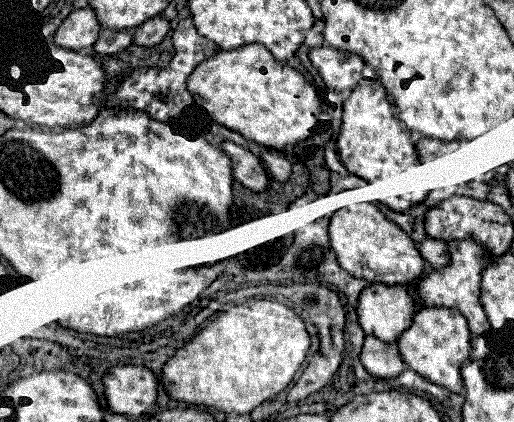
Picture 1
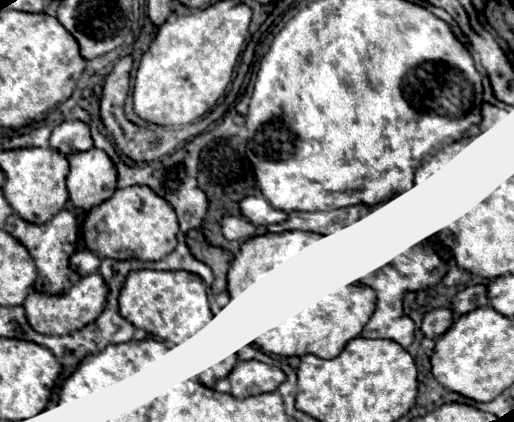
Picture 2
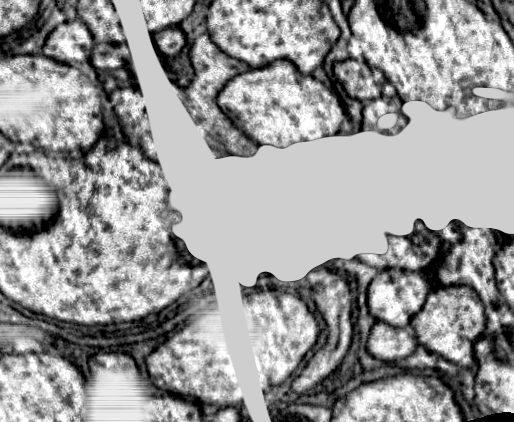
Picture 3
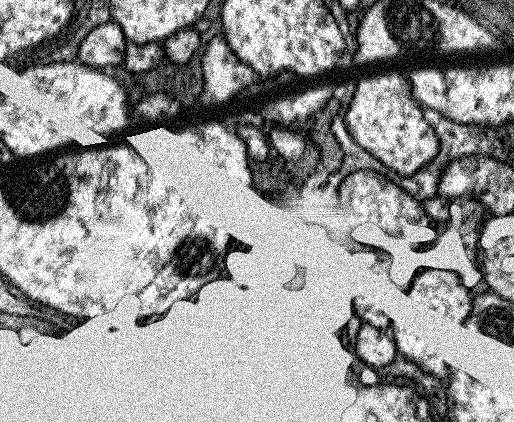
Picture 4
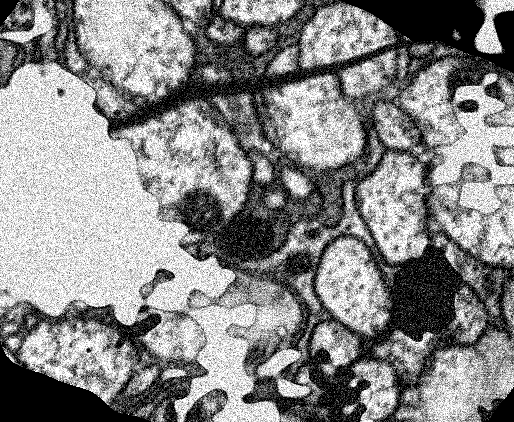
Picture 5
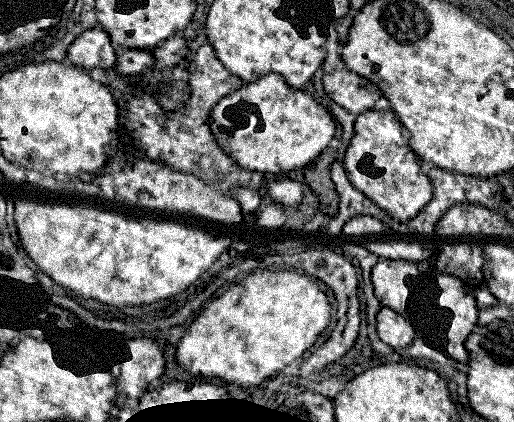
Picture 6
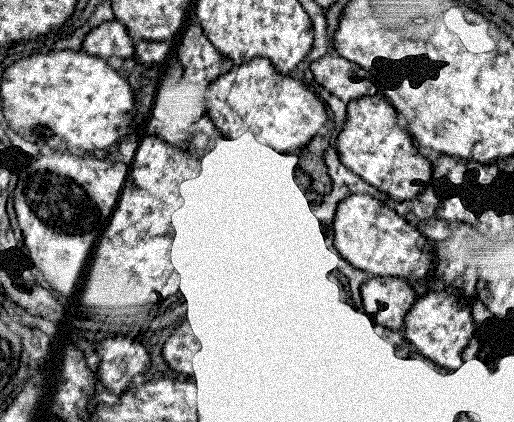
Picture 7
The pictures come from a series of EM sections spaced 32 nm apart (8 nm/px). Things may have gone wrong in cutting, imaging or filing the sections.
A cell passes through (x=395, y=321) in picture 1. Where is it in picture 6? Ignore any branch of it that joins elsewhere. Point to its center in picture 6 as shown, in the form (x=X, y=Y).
(x=396, y=283)

